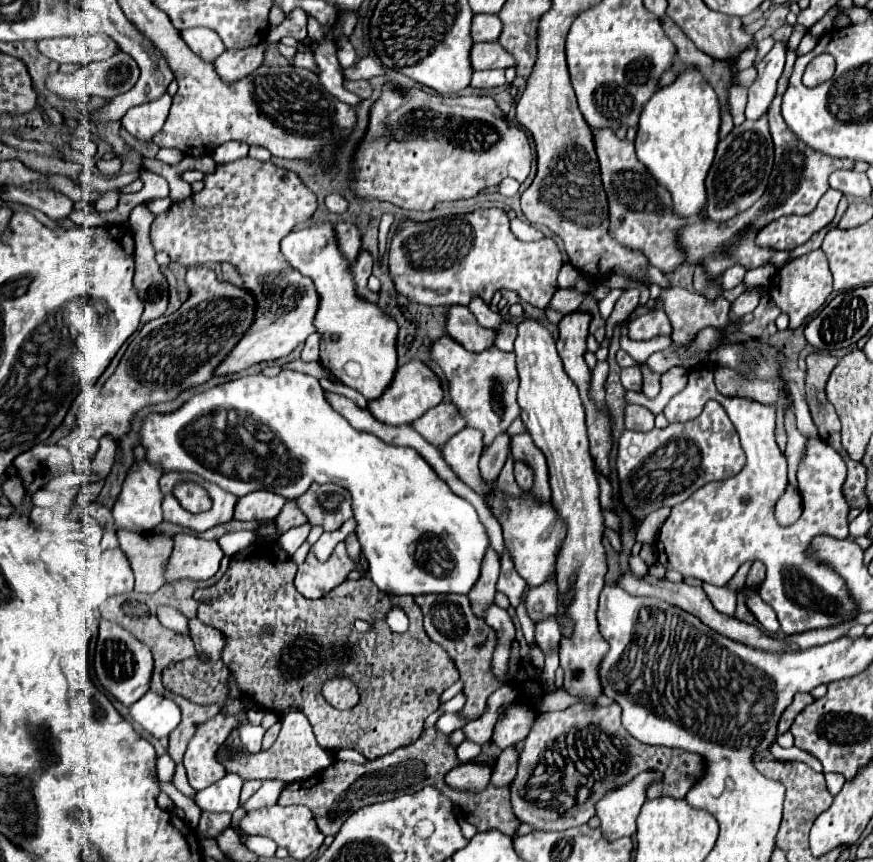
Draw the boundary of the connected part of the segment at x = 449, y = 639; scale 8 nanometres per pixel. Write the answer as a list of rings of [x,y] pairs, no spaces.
[[[415,595],[415,603],[423,609],[425,617],[425,631],[427,635],[439,643],[449,657],[455,661],[455,667],[465,683],[465,695],[467,703],[461,711],[465,719],[479,719],[483,709],[485,709],[485,695],[491,695],[497,691],[501,685],[509,683],[519,669],[519,643],[513,641],[511,647],[511,669],[509,669],[509,679],[507,681],[497,681],[491,673],[491,657],[495,651],[495,631],[481,619],[477,619],[471,611],[469,599],[465,595]]]

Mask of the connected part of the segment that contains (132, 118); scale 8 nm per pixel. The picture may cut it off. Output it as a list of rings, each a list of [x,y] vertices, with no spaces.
[[[163,95],[151,103],[131,107],[121,119],[121,125],[137,139],[151,139],[161,131],[171,107],[171,95]]]

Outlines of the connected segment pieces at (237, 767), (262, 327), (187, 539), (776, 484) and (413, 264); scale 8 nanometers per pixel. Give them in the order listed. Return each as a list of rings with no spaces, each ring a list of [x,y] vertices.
[[[287,713],[287,721],[283,721],[283,733],[287,733],[287,749],[271,747],[265,751],[265,755],[253,755],[243,749],[239,735],[233,731],[231,737],[223,743],[223,747],[217,753],[217,759],[225,765],[229,773],[237,773],[241,779],[279,779],[283,783],[293,783],[293,781],[303,781],[309,779],[311,775],[327,769],[331,765],[331,753],[321,749],[315,741],[315,735],[311,731],[311,725],[305,715],[297,713]]]
[[[251,157],[215,165],[215,171],[207,173],[203,177],[203,183],[205,187],[199,193],[191,193],[185,201],[173,201],[173,205],[165,213],[155,217],[151,227],[151,243],[155,251],[165,251],[171,257],[171,261],[181,265],[227,261],[239,271],[243,279],[243,289],[255,295],[257,309],[255,309],[255,323],[251,323],[251,331],[247,331],[247,335],[239,339],[235,351],[231,351],[231,355],[223,359],[217,371],[213,371],[213,375],[223,377],[239,373],[261,361],[287,357],[297,345],[301,345],[311,333],[315,333],[313,319],[317,313],[319,295],[311,279],[303,277],[297,269],[293,269],[285,261],[283,253],[279,251],[279,241],[290,233],[295,225],[309,220],[317,209],[317,197],[301,183],[301,179],[295,173],[275,167],[271,161],[262,162]]]
[[[175,535],[175,549],[167,565],[167,581],[189,577],[193,581],[209,579],[217,573],[223,551],[217,541],[205,541],[193,535]]]
[[[757,339],[725,345],[711,353],[709,363],[689,371],[685,389],[667,403],[663,411],[667,421],[683,423],[695,419],[707,401],[715,399],[723,405],[723,409],[727,409],[727,415],[735,425],[747,455],[747,465],[739,475],[725,481],[711,481],[695,491],[691,499],[685,499],[681,505],[671,509],[671,515],[663,523],[657,539],[659,545],[663,543],[667,567],[677,569],[681,575],[691,575],[705,583],[725,587],[741,563],[747,559],[763,561],[767,576],[758,589],[759,593],[749,591],[745,595],[745,605],[771,635],[779,631],[785,635],[797,635],[851,621],[857,615],[857,607],[855,599],[851,599],[851,593],[847,591],[847,583],[843,583],[843,577],[835,573],[833,567],[827,567],[817,559],[809,559],[807,555],[807,549],[817,535],[829,535],[835,539],[847,539],[849,535],[849,505],[841,491],[847,467],[841,455],[821,439],[807,439],[803,459],[799,461],[803,515],[791,527],[781,527],[775,521],[774,510],[777,499],[787,487],[787,461],[775,443],[775,409],[755,401],[721,395],[713,383],[713,371],[717,365],[735,367],[763,379],[771,379],[779,385],[777,375],[783,365],[783,355],[777,353],[767,341]]]
[[[489,209],[473,211],[469,215],[457,215],[449,219],[435,219],[427,223],[413,223],[405,221],[397,229],[391,251],[389,251],[389,271],[395,281],[395,287],[401,295],[425,303],[425,305],[469,305],[473,297],[481,297],[485,303],[491,303],[491,297],[499,289],[511,289],[521,299],[529,299],[531,305],[545,311],[551,323],[559,323],[563,315],[559,311],[549,309],[551,297],[559,289],[557,273],[561,269],[561,251],[553,239],[539,239],[539,241],[519,241],[509,231],[507,215],[499,215]]]

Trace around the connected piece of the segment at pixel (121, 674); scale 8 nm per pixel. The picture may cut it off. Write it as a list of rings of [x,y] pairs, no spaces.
[[[101,621],[99,639],[95,647],[95,675],[99,683],[115,699],[119,699],[123,705],[129,707],[149,691],[151,671],[153,671],[153,655],[149,647],[143,645],[139,639],[135,639],[129,631],[125,631],[117,623]]]

